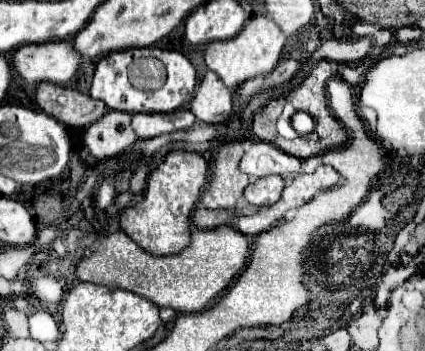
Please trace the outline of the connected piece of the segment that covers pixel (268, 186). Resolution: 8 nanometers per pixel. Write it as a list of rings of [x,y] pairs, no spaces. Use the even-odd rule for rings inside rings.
[[[265,176],[251,182],[245,188],[245,198],[253,206],[271,206],[281,198],[283,192],[283,178],[281,176]]]

